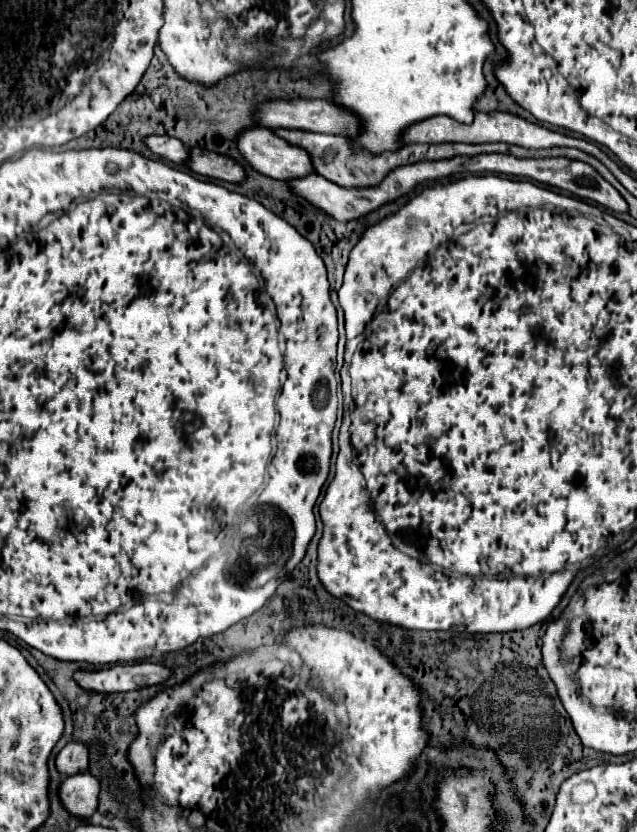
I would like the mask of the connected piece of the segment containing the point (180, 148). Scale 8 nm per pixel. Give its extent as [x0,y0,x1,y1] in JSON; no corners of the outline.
[144,136,190,164]

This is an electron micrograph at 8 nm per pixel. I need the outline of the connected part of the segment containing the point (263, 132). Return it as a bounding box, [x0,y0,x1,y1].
[240,128,314,180]

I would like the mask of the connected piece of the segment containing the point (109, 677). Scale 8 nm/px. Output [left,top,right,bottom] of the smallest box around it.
[74,664,174,692]

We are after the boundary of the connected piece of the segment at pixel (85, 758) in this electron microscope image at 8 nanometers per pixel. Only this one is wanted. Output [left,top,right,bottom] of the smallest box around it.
[56,742,90,774]

